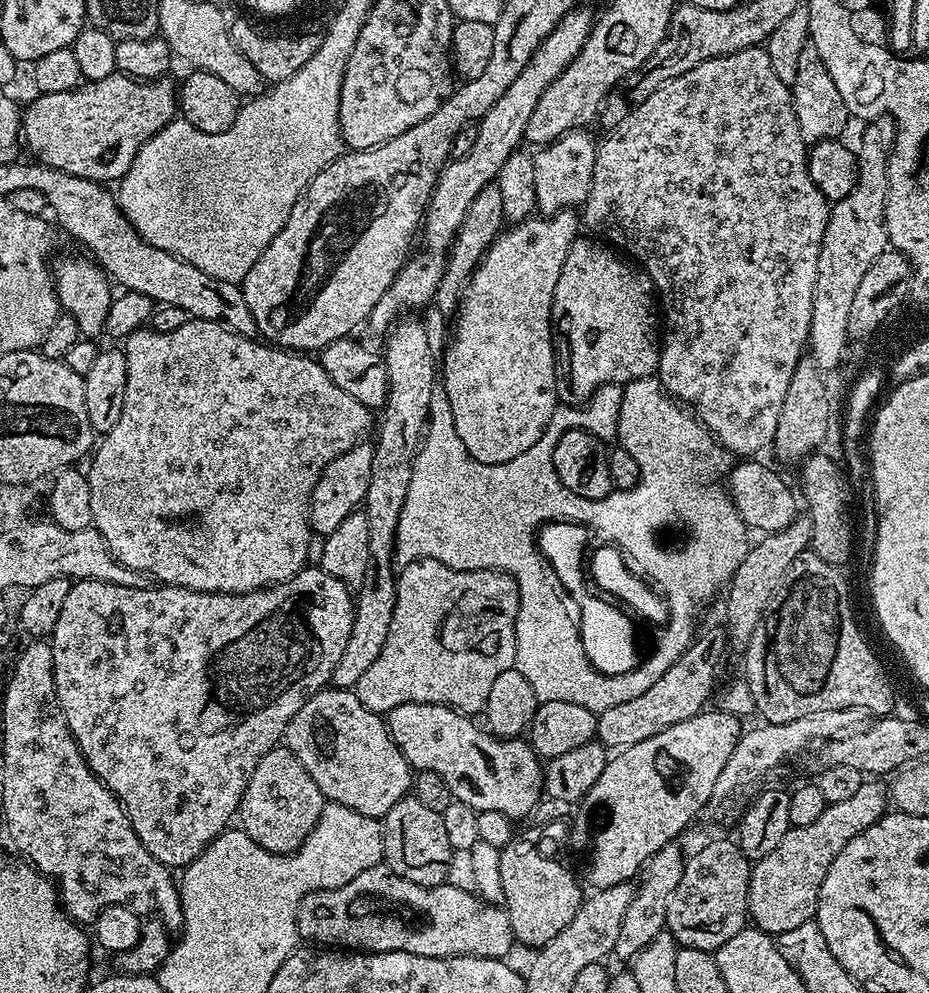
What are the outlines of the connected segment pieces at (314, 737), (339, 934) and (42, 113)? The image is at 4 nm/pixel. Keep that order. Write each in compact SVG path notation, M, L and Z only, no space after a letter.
M325 686L301 706L288 724L286 746L306 766L310 778L318 782L325 801L341 804L363 816L383 818L394 802L409 795L414 770L388 732L385 717L362 706L355 691Z
M387 866L367 868L352 881L337 888L315 889L305 894L297 908L296 920L297 934L301 941L316 946L331 946L336 950L504 958L514 945L508 914L501 905L490 904L475 891L455 889L447 882L433 888L423 888L394 874Z
M114 71L110 74L110 78L102 78L101 80L90 80L81 83L80 87L74 90L66 90L62 94L40 94L35 97L22 112L22 140L28 148L33 152L35 159L41 164L50 166L54 170L62 170L66 174L74 174L78 178L86 178L87 180L95 180L97 182L109 182L108 180L123 181L124 175L130 170L130 166L134 162L134 158L138 154L138 150L150 139L154 134L158 134L158 130L165 128L178 112L178 88L174 83L171 84L168 78L159 80L135 80L133 76L125 76L124 73Z

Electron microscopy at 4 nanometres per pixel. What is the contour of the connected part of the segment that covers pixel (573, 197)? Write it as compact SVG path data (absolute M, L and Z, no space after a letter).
M573 130L565 136L559 136L553 144L543 145L533 155L536 208L544 216L579 209L588 201L590 186L594 182L594 162L598 140L597 137L594 138L584 131L588 130Z

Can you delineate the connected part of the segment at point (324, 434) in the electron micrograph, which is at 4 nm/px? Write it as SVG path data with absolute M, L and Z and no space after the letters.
M190 318L186 322L186 326L178 326L178 330L170 330L169 332L156 332L150 326L139 328L123 341L122 351L126 358L126 398L122 402L122 415L118 418L114 430L103 433L101 440L104 441L101 444L99 441L95 445L94 455L91 457L91 460L93 459L92 469L87 469L86 472L90 482L92 522L94 527L102 534L102 538L106 538L106 546L110 546L113 558L122 562L122 566L126 566L130 570L138 570L149 577L157 576L160 579L157 581L164 586L189 588L199 592L229 592L235 596L240 592L257 592L259 588L269 588L271 584L281 584L283 580L288 580L294 574L298 574L301 568L309 563L308 544L314 539L314 533L308 527L308 499L312 496L314 486L320 477L320 471L330 462L334 462L334 458L338 458L338 454L346 454L346 450L350 450L355 444L361 443L367 437L364 435L368 431L368 435L373 431L373 413L366 406L362 406L362 402L358 402L358 398L350 398L350 394L346 394L346 390L334 386L334 382L330 382L330 374L326 374L326 370L320 365L319 359L308 354L297 354L291 350L275 347L251 336L240 336L225 325L213 320L193 320Z

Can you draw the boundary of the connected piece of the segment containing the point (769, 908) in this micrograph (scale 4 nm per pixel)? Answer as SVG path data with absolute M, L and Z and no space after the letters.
M865 779L864 784L858 786L858 794L827 805L810 826L789 828L786 838L778 842L775 850L752 864L748 916L755 927L778 937L815 917L826 870L830 870L830 862L838 858L838 850L842 850L850 838L858 838L862 830L870 830L870 826L877 824L889 811L890 796L885 785L883 788L880 784L883 783L879 779Z

